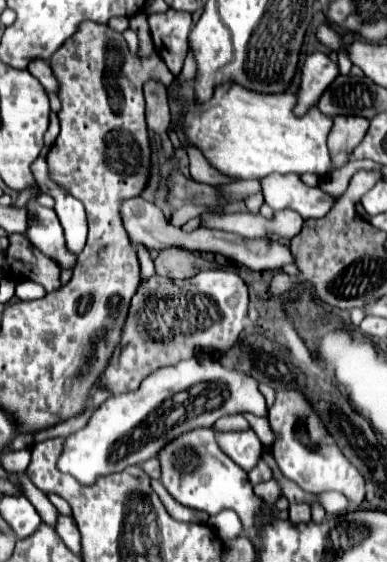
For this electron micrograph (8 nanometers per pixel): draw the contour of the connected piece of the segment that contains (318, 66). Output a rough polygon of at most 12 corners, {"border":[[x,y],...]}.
{"border":[[321,51],[305,59],[295,97],[297,117],[317,105],[339,75]]}

